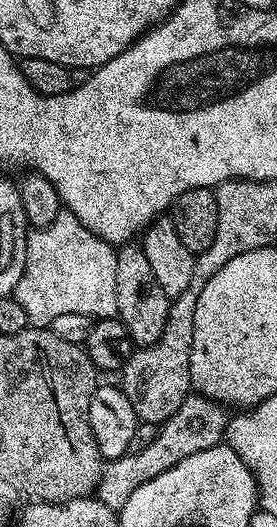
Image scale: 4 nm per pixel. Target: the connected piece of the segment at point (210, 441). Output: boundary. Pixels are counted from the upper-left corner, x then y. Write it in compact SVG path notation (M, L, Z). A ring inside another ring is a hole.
M189 395L182 407L178 407L178 411L174 411L174 415L170 415L170 419L163 421L155 430L157 433L153 441L146 442L141 449L133 448L123 457L105 464L96 485L95 496L101 504L118 511L126 503L126 499L130 499L130 495L134 495L134 491L142 487L142 483L158 479L162 471L170 471L170 467L182 463L182 459L190 459L190 455L198 455L198 451L206 451L219 444L228 432L229 420L229 410L220 402L211 401L209 397Z

